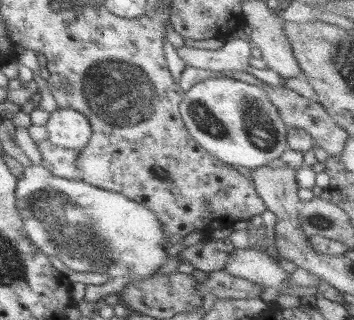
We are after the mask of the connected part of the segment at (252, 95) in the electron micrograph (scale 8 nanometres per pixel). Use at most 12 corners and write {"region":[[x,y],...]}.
{"region":[[204,79],[182,113],[199,144],[253,170],[289,149],[264,89]]}

